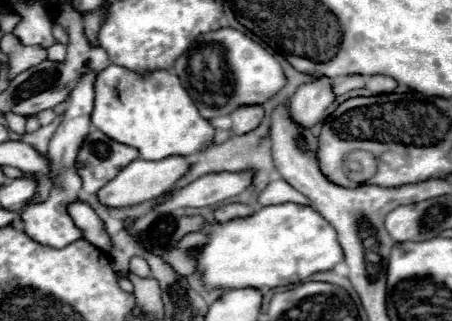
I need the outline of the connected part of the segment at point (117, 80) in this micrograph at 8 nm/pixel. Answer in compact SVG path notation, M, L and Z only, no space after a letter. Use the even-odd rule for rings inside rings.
M110 64L96 76L94 90L92 124L102 132L130 130L130 146L138 148L140 156L146 160L162 160L174 154L190 156L214 138L212 124L198 114L198 108L178 82L178 76L170 70L142 76ZM134 130L138 130L138 134L134 134Z

